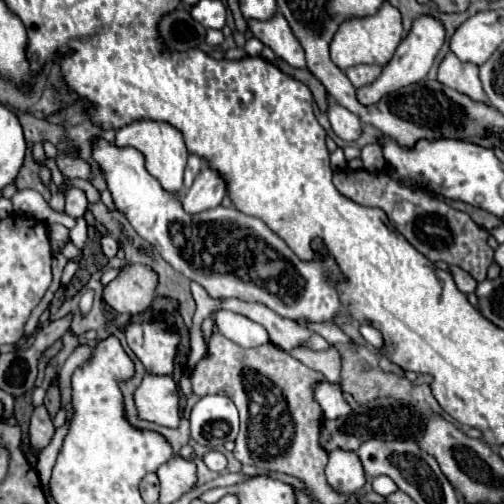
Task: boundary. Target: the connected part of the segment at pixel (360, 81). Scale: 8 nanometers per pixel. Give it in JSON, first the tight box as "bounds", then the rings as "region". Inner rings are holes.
{"bounds":[345,64,381,86],"region":[[[359,64],[353,68],[345,70],[347,78],[351,80],[351,84],[357,86],[367,86],[369,82],[373,82],[373,78],[377,78],[377,74],[381,74],[381,66],[371,66],[371,64]]]}

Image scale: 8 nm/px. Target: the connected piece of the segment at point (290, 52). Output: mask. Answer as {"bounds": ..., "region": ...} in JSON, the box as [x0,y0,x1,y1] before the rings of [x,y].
{"bounds":[247,14,305,68],"region":[[[275,14],[271,20],[247,22],[253,36],[267,44],[279,58],[283,58],[293,68],[305,68],[305,52],[295,34],[291,32],[287,20],[281,14]]]}

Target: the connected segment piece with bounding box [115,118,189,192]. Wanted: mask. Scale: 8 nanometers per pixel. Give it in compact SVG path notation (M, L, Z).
M141 118L141 120L135 120L135 122L119 128L115 142L117 142L117 146L133 146L133 148L141 150L145 154L149 174L153 174L165 190L169 190L169 192L181 192L183 190L183 170L185 170L189 152L185 148L183 136L177 128L173 128L167 122Z

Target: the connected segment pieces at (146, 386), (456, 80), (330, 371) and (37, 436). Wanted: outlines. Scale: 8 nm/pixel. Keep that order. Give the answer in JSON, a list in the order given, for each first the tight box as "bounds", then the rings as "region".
[{"bounds":[135,374,179,428],"region":[[[145,374],[141,386],[135,390],[135,404],[139,410],[139,416],[143,420],[151,420],[161,426],[177,428],[179,426],[179,386],[175,384],[173,376],[159,376],[159,374]]]},{"bounds":[437,54,489,104],"region":[[[447,54],[441,64],[439,64],[439,72],[437,72],[437,78],[441,84],[457,90],[457,92],[463,92],[463,94],[469,94],[469,98],[473,100],[481,100],[485,104],[489,104],[489,100],[485,98],[485,92],[481,90],[481,80],[477,78],[477,66],[469,64],[469,62],[461,62],[455,54]]]},{"bounds":[289,347,341,384],"region":[[[296,347],[289,354],[309,368],[321,370],[331,384],[337,384],[341,364],[339,364],[339,354],[335,352],[335,348],[329,348],[325,352],[309,352],[306,348]]]},{"bounds":[29,406,53,448],"region":[[[37,406],[33,410],[33,416],[31,416],[31,424],[29,424],[29,438],[31,438],[31,448],[45,448],[51,438],[53,438],[53,422],[51,422],[51,416],[47,412],[45,406]]]}]

